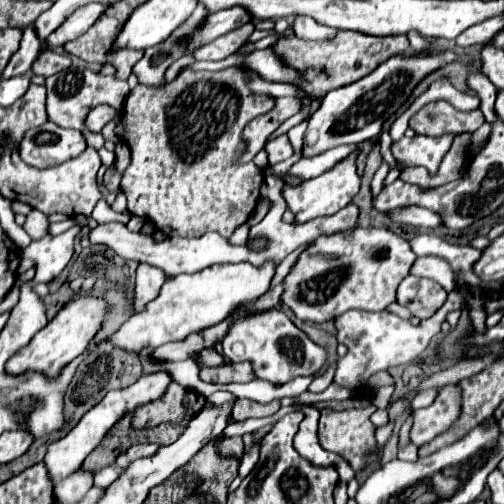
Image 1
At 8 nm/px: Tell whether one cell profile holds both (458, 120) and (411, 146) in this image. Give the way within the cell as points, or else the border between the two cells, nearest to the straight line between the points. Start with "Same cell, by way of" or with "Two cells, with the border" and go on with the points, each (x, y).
Two cells, with the border (416, 134), (424, 134), (431, 136), (455, 134), (455, 136)

